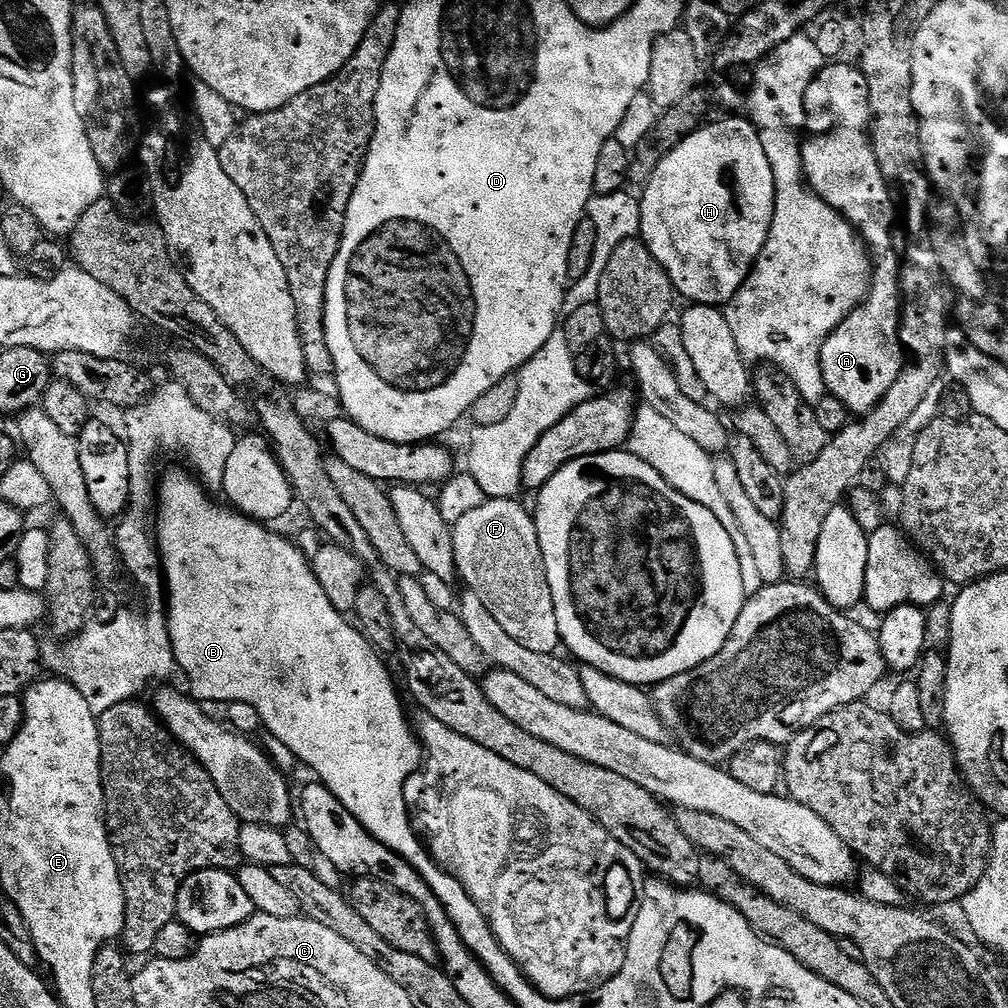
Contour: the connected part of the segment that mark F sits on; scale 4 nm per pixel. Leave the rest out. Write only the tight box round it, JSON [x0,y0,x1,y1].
[452,499,561,654]

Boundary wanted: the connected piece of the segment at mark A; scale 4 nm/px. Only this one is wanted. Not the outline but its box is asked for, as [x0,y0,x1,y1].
[800,62,906,414]

